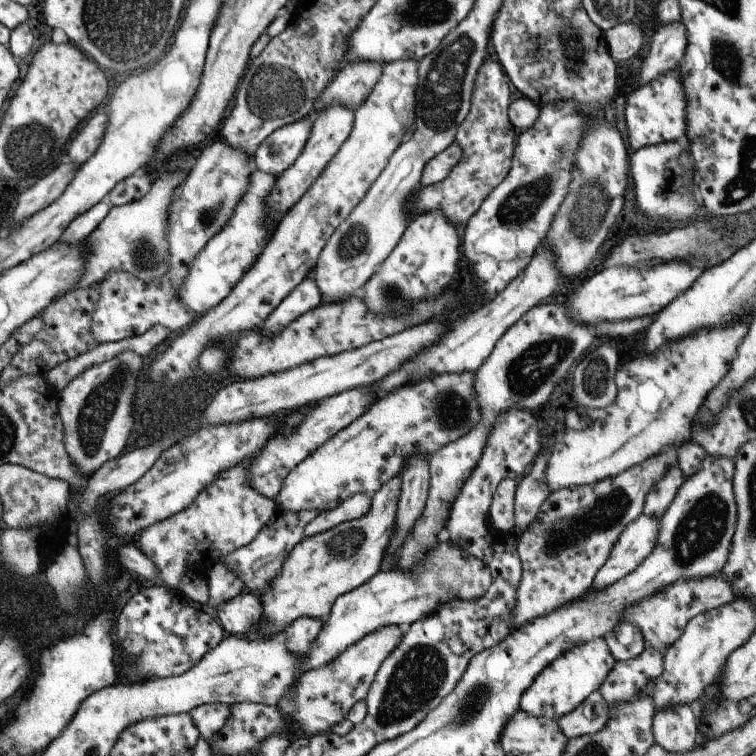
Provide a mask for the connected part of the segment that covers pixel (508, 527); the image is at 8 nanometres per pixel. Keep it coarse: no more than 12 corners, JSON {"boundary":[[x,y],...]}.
{"boundary":[[503,479],[492,494],[492,528],[514,526],[516,481]]}

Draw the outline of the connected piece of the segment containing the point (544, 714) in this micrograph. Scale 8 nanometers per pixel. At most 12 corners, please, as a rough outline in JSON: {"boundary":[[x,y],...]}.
{"boundary":[[602,638],[551,660],[521,693],[554,721],[598,690],[614,662]]}

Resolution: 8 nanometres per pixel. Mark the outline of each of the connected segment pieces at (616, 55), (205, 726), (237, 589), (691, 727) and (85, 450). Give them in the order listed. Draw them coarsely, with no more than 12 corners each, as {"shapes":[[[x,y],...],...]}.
{"shapes":[[[632,21],[604,32],[613,62],[635,56],[641,30]],[[199,705],[188,713],[210,741],[228,719],[230,705]],[[226,564],[206,571],[207,609],[234,597],[243,584]],[[688,704],[654,710],[654,742],[674,754],[701,742]],[[125,349],[58,393],[63,446],[85,477],[133,430],[143,360]]]}

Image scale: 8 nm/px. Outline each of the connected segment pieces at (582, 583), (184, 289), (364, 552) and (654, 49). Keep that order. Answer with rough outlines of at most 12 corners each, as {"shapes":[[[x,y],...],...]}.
{"shapes":[[[678,447],[557,489],[516,541],[512,628],[589,592]],[[255,169],[176,297],[196,315],[231,292],[272,237],[278,176]],[[401,483],[365,516],[305,537],[257,594],[253,636],[325,620],[339,595],[380,570]],[[681,20],[653,33],[638,82],[675,70],[686,49]]]}

